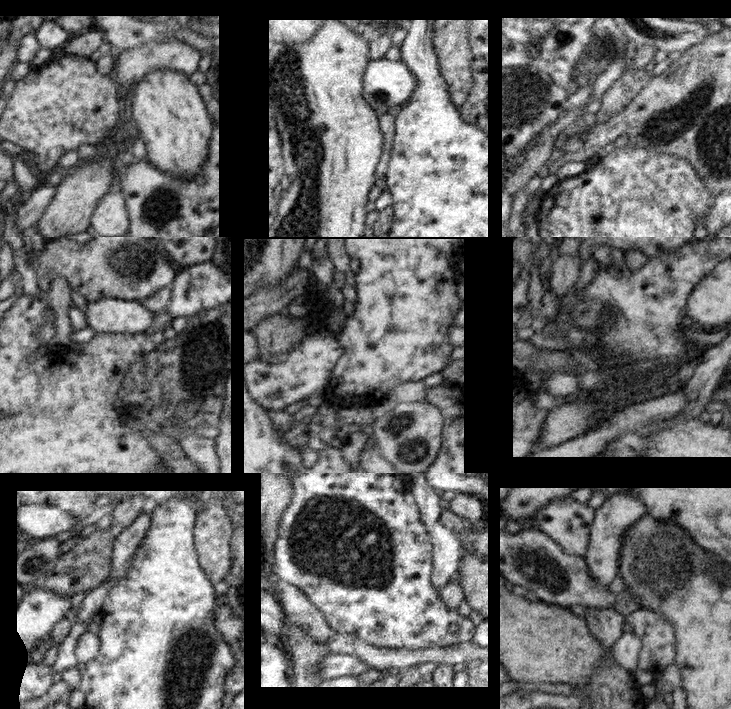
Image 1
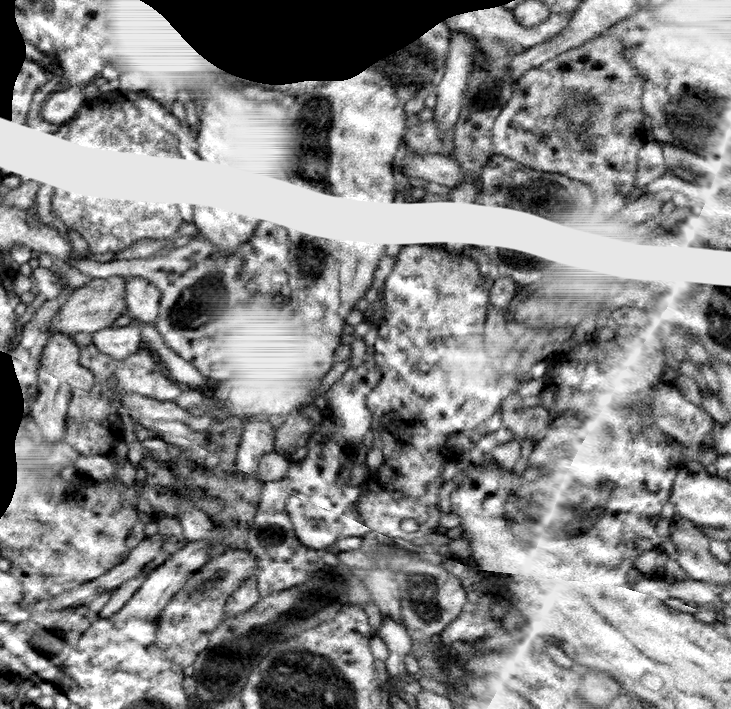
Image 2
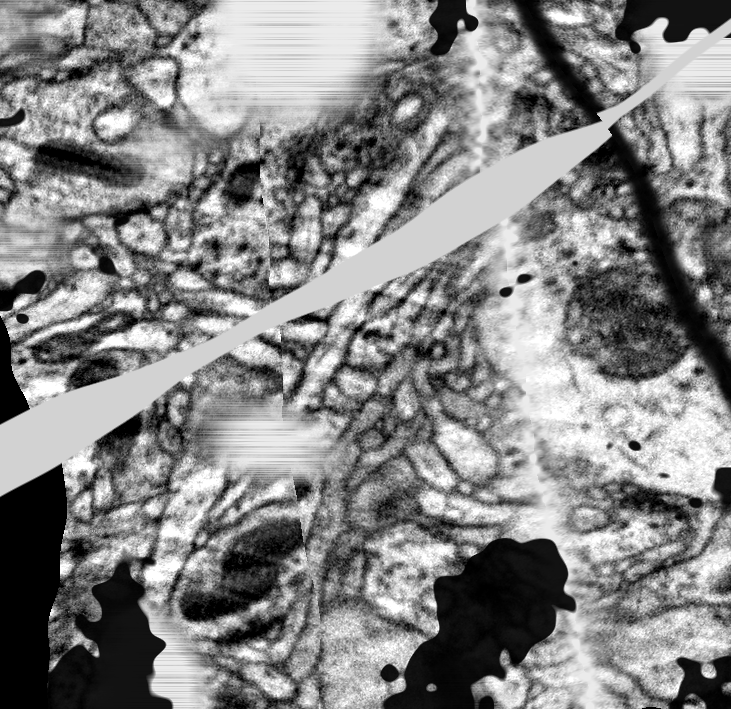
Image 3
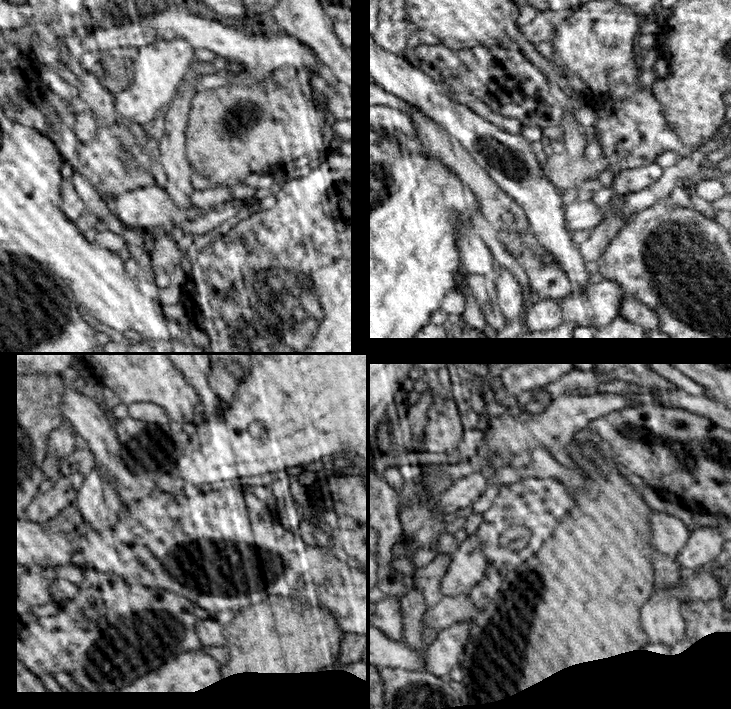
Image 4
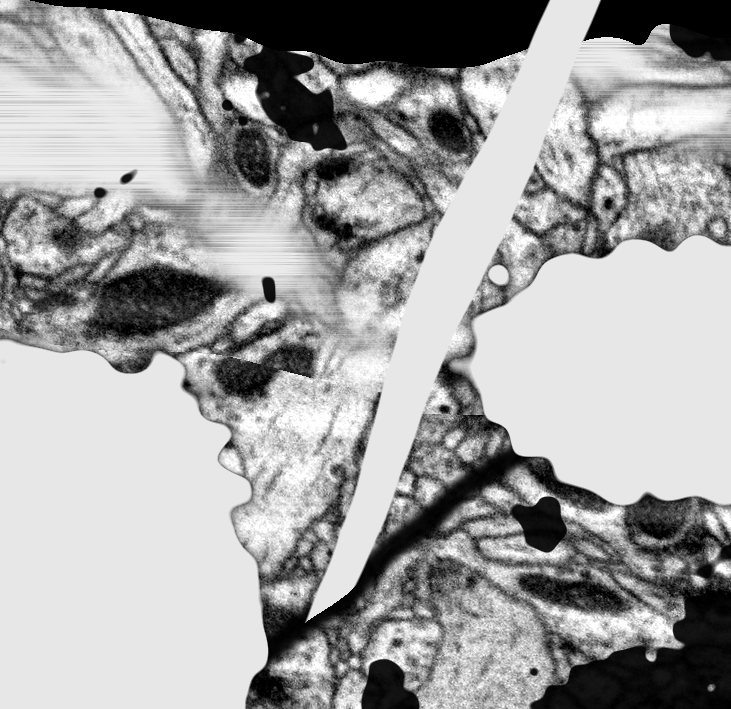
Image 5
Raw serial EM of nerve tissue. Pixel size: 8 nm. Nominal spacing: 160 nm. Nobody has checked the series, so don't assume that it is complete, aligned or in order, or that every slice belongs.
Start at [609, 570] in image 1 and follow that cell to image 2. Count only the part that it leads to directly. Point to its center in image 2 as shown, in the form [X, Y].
[598, 690]

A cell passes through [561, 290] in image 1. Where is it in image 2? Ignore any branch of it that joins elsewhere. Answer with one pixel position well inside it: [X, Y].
[557, 442]

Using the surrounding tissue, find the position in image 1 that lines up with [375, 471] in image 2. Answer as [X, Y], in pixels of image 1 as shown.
[360, 321]

